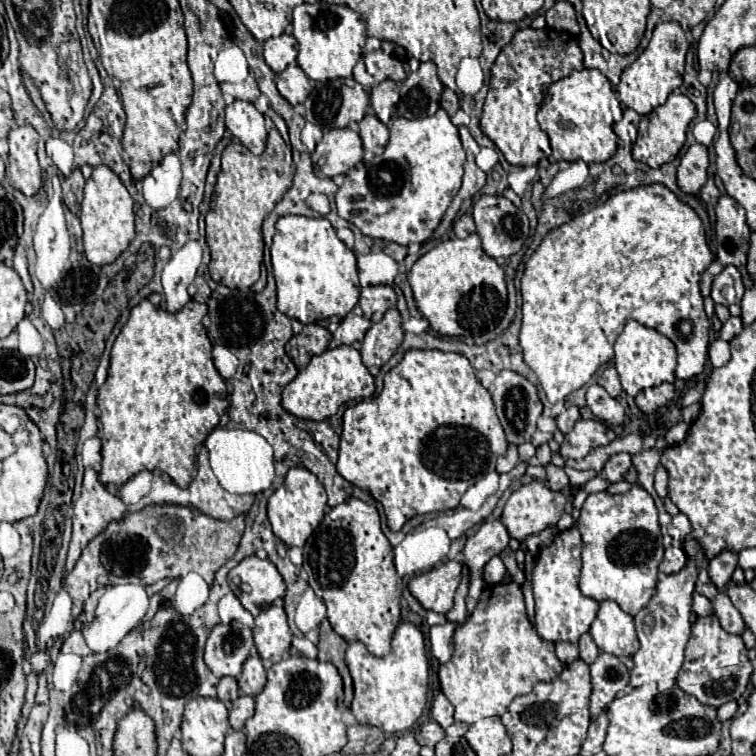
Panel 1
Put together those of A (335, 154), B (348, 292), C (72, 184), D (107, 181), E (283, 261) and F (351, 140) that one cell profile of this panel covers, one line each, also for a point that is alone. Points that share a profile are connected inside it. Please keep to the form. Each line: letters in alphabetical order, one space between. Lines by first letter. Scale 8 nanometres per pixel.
A F
B E
C
D

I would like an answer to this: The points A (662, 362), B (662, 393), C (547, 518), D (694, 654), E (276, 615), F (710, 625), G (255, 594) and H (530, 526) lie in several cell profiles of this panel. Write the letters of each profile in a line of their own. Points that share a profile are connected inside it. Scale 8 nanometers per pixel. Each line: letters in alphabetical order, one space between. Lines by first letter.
A
B
C H
D F
E
G

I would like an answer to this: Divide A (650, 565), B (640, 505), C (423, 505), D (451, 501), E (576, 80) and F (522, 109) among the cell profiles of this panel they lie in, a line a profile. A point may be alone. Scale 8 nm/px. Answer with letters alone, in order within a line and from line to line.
A B
C D
E
F

